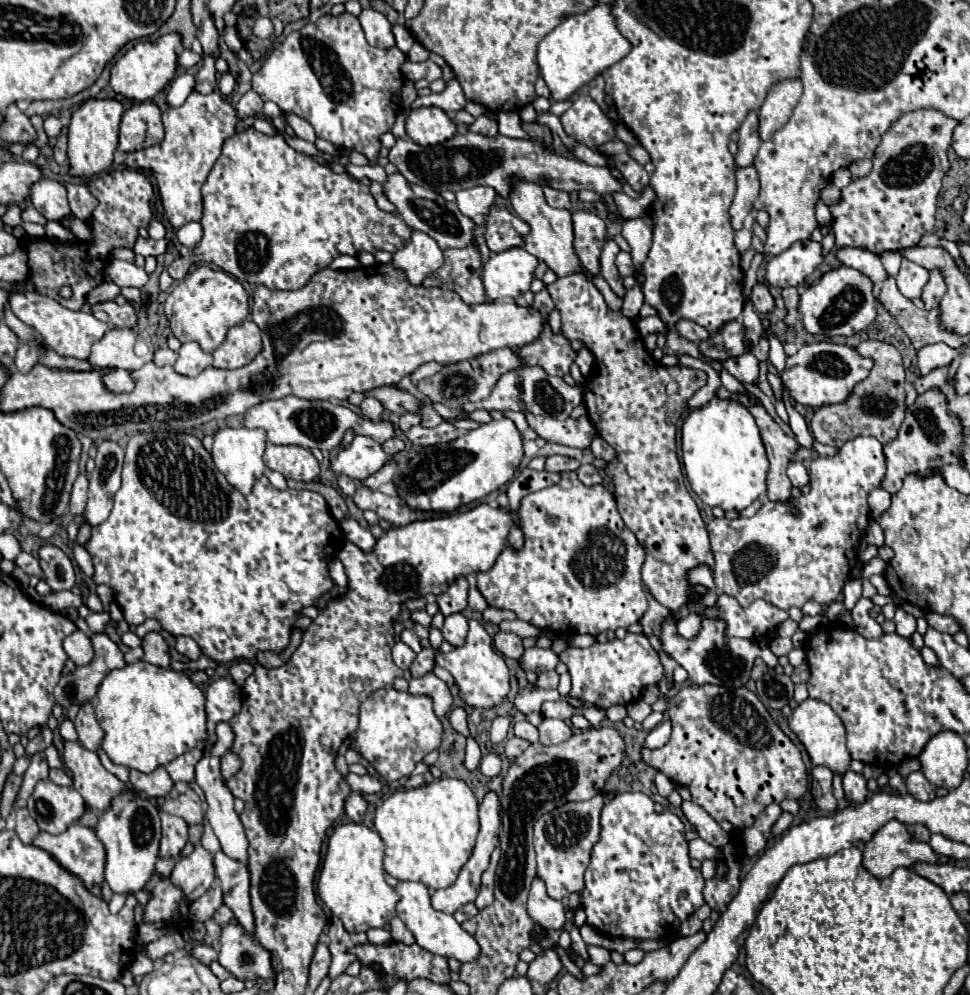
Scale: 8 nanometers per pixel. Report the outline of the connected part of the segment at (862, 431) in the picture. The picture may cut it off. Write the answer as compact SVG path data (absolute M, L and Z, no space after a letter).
M864 340L856 346L856 352L874 362L866 380L856 384L852 396L844 400L844 404L828 404L822 406L814 416L810 430L814 438L822 444L834 442L838 448L856 436L874 436L880 442L888 442L896 438L898 428L904 420L906 412L906 380L900 352L880 340Z

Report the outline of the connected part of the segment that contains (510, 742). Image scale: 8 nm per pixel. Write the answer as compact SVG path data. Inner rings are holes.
M514 736L514 738L508 738L508 740L506 740L506 750L504 750L504 752L506 752L506 756L508 756L510 760L514 760L514 758L520 756L520 752L524 752L528 746L530 746L530 742L520 740L520 738Z

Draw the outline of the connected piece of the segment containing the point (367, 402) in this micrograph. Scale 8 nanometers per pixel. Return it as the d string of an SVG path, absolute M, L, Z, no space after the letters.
M366 396L366 398L362 400L360 408L362 408L362 414L364 414L368 420L374 420L374 422L382 420L382 410L384 410L384 408L382 408L382 404L380 404L376 398Z

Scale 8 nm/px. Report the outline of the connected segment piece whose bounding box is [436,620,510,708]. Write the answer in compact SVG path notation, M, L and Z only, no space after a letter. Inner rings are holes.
M470 620L466 644L460 650L452 650L448 654L438 654L436 664L446 668L454 676L454 682L458 686L458 696L466 706L476 706L476 708L498 706L510 690L508 666L506 666L504 658L494 650L492 638L484 630L484 626L476 620Z

